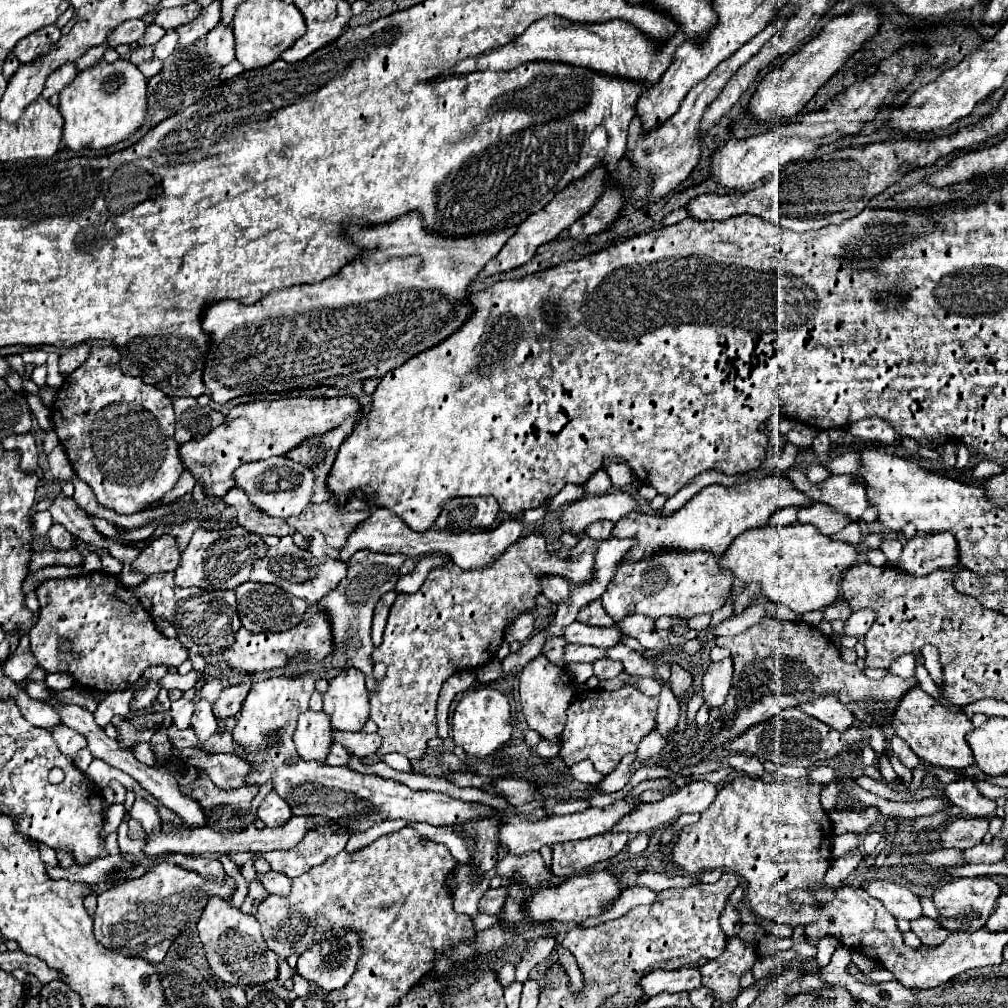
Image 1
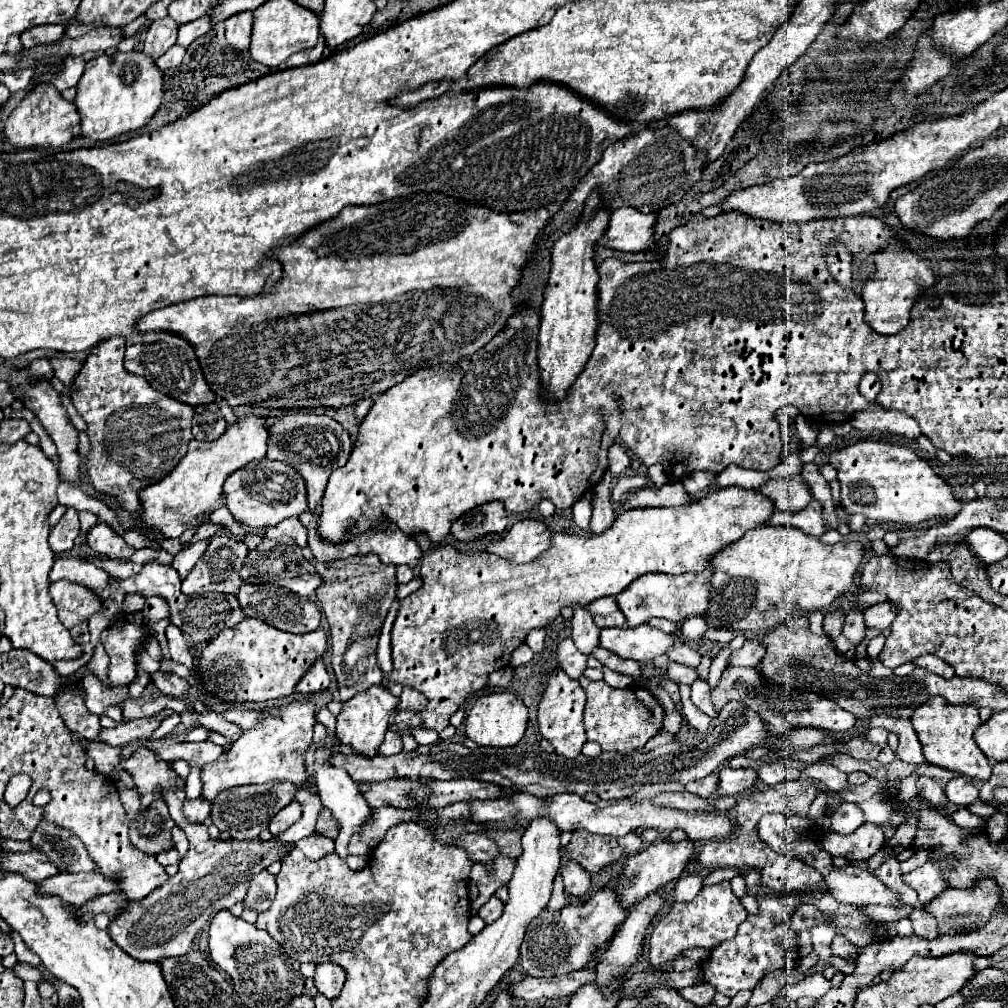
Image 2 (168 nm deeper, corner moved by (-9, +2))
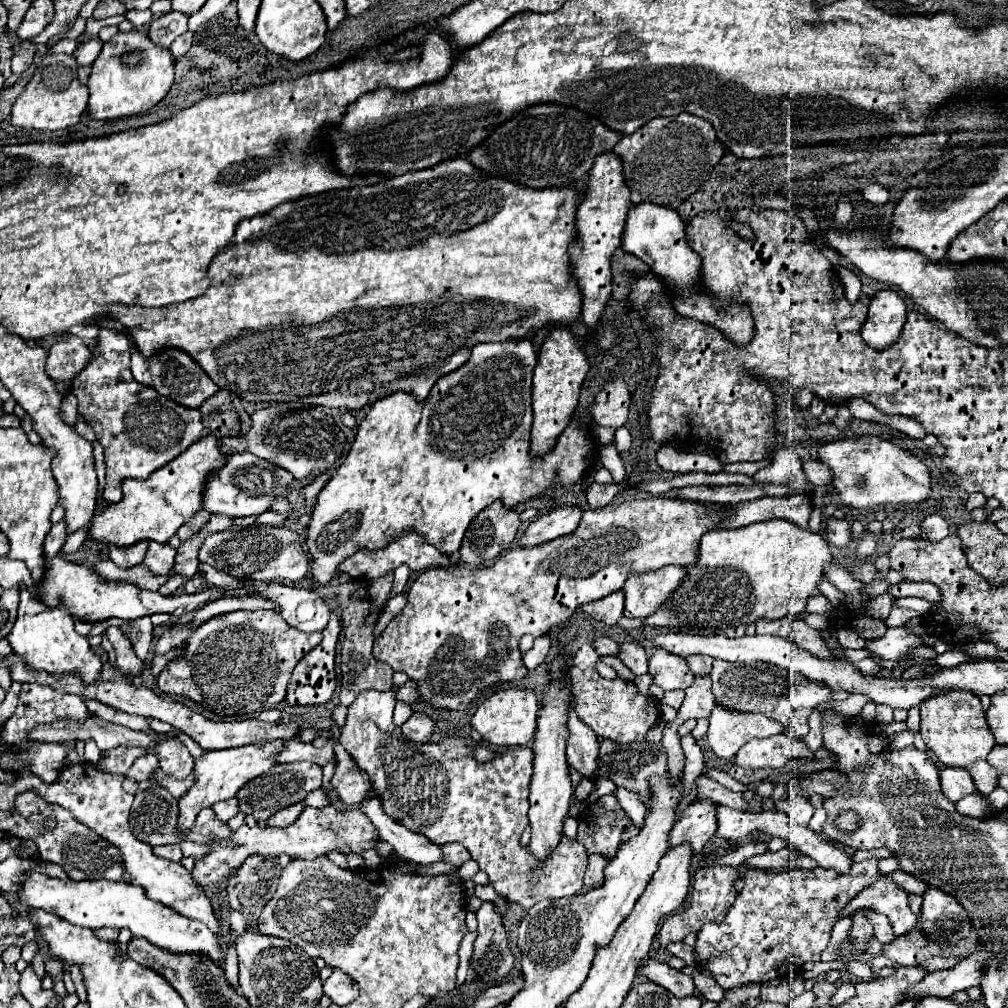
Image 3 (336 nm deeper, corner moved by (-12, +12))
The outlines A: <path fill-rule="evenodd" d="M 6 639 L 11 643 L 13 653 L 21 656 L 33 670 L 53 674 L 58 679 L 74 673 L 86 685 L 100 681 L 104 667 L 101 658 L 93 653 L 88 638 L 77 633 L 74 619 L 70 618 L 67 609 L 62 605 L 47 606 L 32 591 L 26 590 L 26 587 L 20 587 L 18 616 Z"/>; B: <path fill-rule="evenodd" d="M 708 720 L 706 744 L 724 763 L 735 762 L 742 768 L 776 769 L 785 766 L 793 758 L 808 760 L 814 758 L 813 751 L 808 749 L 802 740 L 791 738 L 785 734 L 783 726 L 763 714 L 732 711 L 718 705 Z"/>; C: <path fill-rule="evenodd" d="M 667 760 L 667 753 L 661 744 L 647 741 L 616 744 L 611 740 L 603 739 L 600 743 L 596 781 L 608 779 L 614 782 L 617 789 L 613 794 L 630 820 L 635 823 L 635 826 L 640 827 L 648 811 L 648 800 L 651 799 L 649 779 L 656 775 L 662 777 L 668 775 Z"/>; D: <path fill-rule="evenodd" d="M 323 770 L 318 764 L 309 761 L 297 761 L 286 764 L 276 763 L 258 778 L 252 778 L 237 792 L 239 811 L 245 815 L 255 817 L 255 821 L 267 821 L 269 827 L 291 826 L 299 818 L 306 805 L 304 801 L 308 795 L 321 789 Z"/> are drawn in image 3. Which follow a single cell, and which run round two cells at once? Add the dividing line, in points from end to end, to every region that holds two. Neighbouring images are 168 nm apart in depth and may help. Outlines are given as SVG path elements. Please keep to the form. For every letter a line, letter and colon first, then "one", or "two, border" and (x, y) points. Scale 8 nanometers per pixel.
A: one
B: two, border (783, 732), (781, 731), (766, 737), (753, 737), (738, 750), (735, 754), (735, 761)
C: two, border (617, 787), (630, 789), (635, 792), (646, 806)
D: two, border (303, 802), (299, 801), (283, 807), (275, 811), (267, 820)

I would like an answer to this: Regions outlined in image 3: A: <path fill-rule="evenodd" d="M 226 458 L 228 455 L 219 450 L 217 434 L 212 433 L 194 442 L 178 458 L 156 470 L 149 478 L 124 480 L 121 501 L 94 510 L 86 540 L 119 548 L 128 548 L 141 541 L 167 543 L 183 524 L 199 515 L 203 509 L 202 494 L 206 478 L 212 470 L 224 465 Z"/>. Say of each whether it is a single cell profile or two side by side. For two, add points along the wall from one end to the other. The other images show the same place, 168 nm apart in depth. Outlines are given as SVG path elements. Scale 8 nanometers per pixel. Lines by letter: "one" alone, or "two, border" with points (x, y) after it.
A: one

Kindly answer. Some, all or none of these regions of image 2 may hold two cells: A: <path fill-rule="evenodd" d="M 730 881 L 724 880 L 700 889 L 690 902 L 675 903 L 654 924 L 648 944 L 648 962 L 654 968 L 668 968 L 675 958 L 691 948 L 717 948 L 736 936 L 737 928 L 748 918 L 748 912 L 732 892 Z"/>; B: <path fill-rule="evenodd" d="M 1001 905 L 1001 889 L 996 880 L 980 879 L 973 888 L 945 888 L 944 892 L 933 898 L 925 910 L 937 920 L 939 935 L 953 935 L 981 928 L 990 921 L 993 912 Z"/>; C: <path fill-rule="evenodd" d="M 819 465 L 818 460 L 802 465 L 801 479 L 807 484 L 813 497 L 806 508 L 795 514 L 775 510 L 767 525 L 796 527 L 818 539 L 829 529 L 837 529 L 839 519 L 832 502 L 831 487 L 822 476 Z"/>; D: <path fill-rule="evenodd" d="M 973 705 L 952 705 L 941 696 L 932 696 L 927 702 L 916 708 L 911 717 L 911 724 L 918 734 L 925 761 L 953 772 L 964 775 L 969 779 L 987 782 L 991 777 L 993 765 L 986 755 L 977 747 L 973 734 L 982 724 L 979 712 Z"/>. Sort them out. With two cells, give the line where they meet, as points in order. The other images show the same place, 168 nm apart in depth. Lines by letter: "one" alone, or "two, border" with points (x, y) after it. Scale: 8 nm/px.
A: one
B: one
C: two, border (813, 498), (820, 502), (824, 521), (829, 528)
D: one

